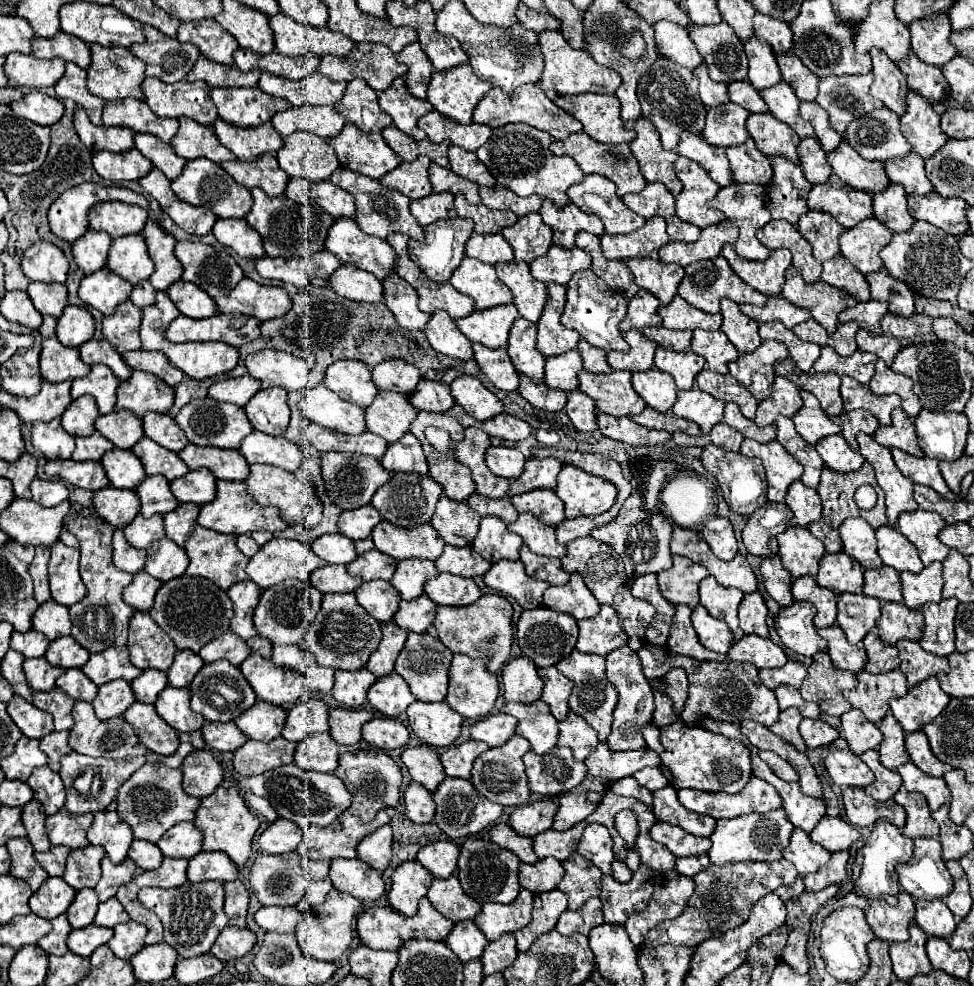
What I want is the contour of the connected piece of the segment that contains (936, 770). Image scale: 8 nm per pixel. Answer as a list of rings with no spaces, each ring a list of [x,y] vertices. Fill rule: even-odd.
[[[924,731],[906,733],[906,751],[910,755],[910,761],[914,761],[914,765],[920,767],[922,771],[926,771],[928,775],[942,777],[946,771],[952,769],[950,765],[946,765],[946,763],[942,763],[940,759],[934,757]]]

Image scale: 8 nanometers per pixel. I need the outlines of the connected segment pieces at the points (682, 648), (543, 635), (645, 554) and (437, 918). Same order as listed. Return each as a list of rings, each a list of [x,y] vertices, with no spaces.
[[[678,605],[676,607],[676,615],[672,619],[672,629],[670,629],[670,637],[668,637],[668,647],[672,651],[678,651],[680,655],[688,655],[700,661],[724,661],[722,653],[714,653],[706,647],[702,647],[702,643],[696,637],[696,631],[690,623],[690,613],[692,609],[686,605]]]
[[[536,607],[524,611],[518,621],[518,645],[526,657],[530,657],[536,667],[550,667],[556,665],[560,659],[572,653],[578,639],[578,625],[576,619],[568,613],[558,613],[548,607]]]
[[[632,493],[626,499],[626,503],[622,505],[618,517],[600,529],[594,529],[590,535],[598,541],[604,541],[620,555],[620,559],[626,567],[626,573],[630,577],[638,577],[638,575],[646,575],[646,573],[660,573],[660,571],[672,567],[672,555],[670,555],[670,547],[668,547],[670,537],[672,537],[672,525],[664,515],[646,511],[640,493]]]
[[[426,897],[420,901],[418,913],[412,917],[406,917],[406,915],[394,911],[392,907],[370,907],[358,917],[358,935],[360,935],[362,943],[372,949],[390,949],[390,951],[398,951],[402,947],[402,943],[408,939],[446,941],[446,935],[450,935],[452,927],[454,927],[454,923],[450,919],[442,917]]]

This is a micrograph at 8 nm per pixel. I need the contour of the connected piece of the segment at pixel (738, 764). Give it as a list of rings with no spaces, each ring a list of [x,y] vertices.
[[[678,719],[672,725],[666,725],[662,731],[662,745],[664,753],[660,755],[660,761],[672,771],[674,775],[674,789],[692,787],[702,791],[726,791],[726,793],[738,793],[740,787],[752,777],[750,769],[750,751],[744,743],[726,739],[718,733],[712,733],[704,727],[690,727]]]

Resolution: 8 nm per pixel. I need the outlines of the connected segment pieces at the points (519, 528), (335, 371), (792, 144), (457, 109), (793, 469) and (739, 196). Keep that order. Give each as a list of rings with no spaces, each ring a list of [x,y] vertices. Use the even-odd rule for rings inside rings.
[[[532,513],[518,515],[518,519],[508,525],[508,529],[518,533],[524,539],[524,543],[538,555],[548,555],[548,557],[566,555],[566,547],[556,543],[554,527],[540,523],[538,517]]]
[[[338,361],[330,365],[324,385],[338,393],[338,397],[356,403],[362,409],[366,409],[378,393],[378,387],[370,377],[370,367],[362,361]]]
[[[752,113],[746,121],[746,131],[764,155],[782,155],[792,163],[798,163],[796,147],[800,137],[770,113]]]
[[[464,63],[454,69],[434,71],[432,81],[428,83],[426,99],[442,115],[466,125],[472,123],[474,107],[488,89],[492,89],[492,85],[478,79],[472,67]]]
[[[744,439],[740,453],[746,457],[762,459],[768,481],[768,501],[784,503],[784,495],[790,483],[802,477],[802,465],[778,441],[758,443]]]
[[[730,183],[728,187],[722,187],[716,197],[710,201],[710,207],[712,209],[718,209],[722,211],[740,231],[734,247],[736,247],[736,253],[742,255],[744,259],[756,259],[756,261],[764,261],[768,259],[770,251],[756,239],[756,231],[766,223],[770,221],[770,211],[766,207],[766,189],[762,185],[752,185],[752,183]]]

